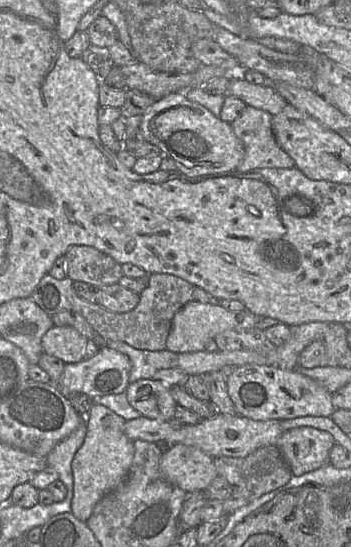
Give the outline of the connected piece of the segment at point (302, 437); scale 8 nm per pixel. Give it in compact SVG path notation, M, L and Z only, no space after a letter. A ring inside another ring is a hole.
M299 427L284 432L277 447L292 474L301 476L328 464L330 451L335 444L329 432Z

